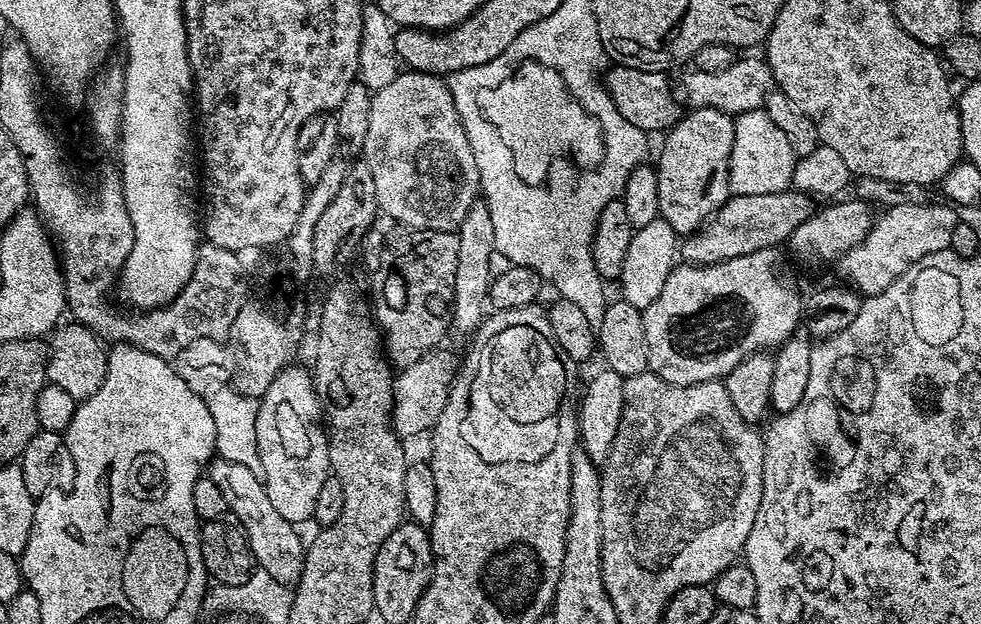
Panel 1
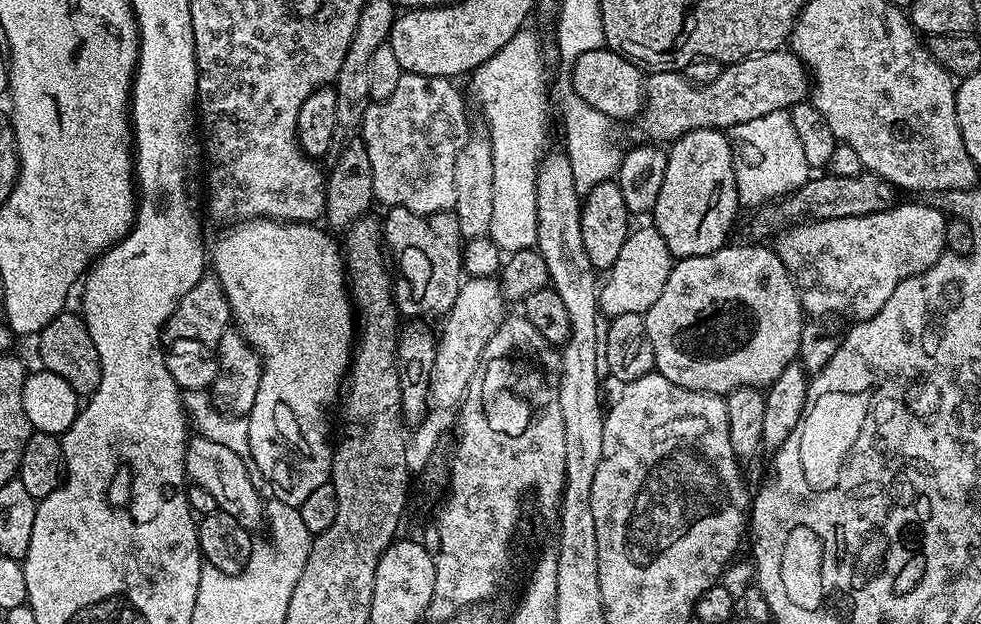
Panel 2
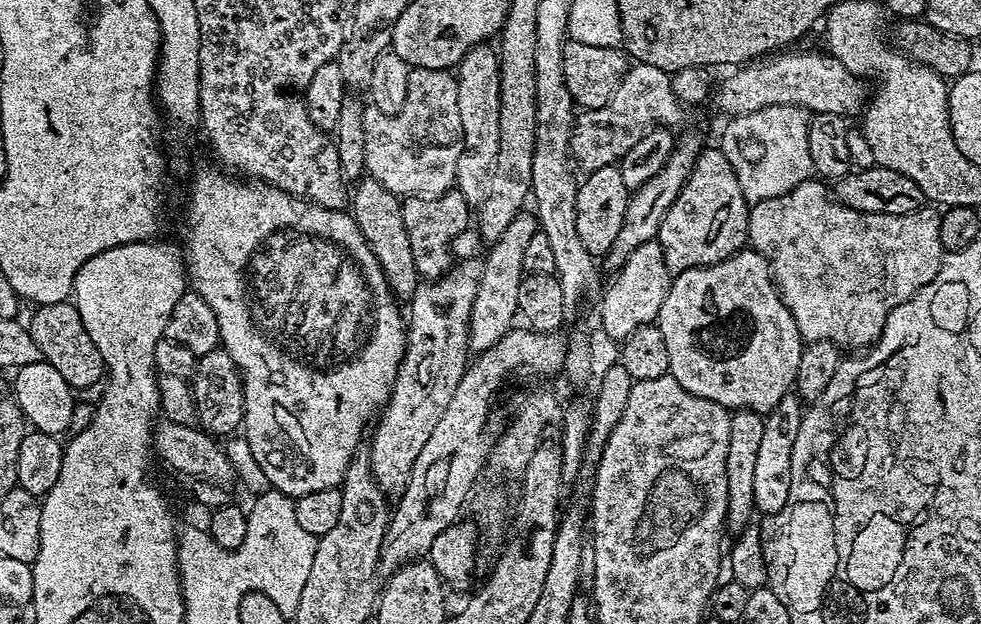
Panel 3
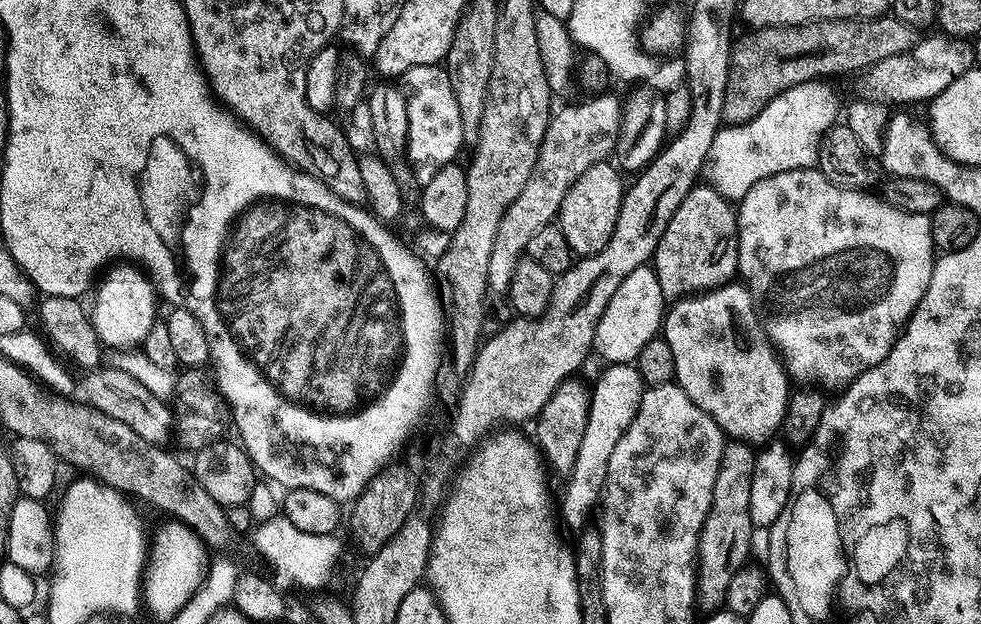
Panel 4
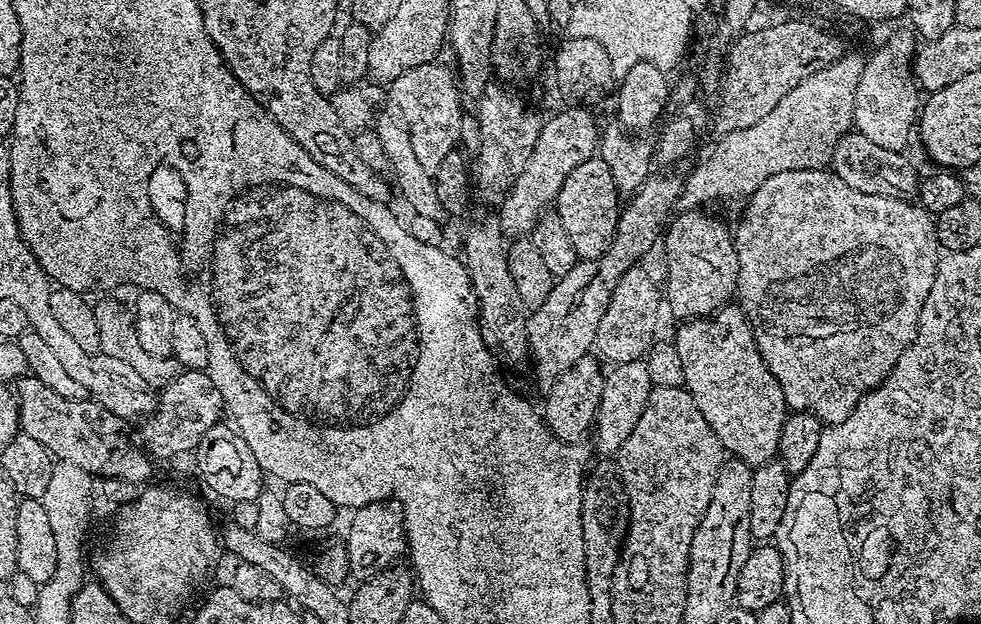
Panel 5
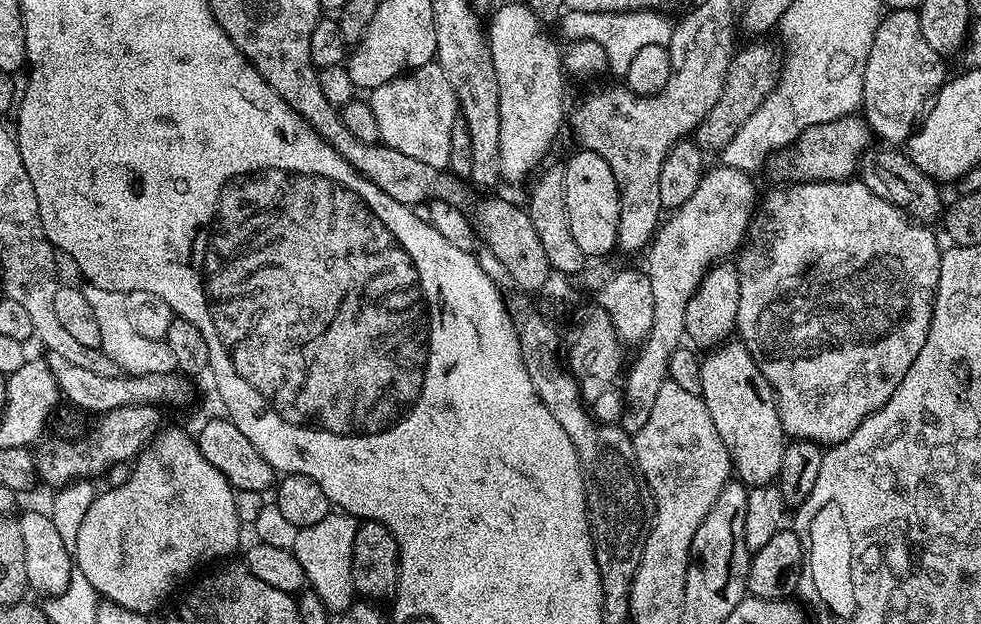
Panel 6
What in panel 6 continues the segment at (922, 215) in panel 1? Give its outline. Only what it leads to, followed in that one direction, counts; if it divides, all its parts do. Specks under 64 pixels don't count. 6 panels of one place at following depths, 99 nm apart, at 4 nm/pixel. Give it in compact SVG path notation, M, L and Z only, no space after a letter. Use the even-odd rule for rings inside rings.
M858 178L846 180L804 180L785 183L785 188L776 188L768 197L759 201L749 222L747 237L739 249L735 261L736 273L740 276L740 297L736 332L750 350L762 374L772 384L776 393L776 405L780 408L780 421L789 437L812 440L821 446L841 444L867 416L874 414L898 390L906 370L918 358L918 350L926 346L926 334L930 334L932 307L936 301L940 257L942 248L936 245L936 236L931 227L904 215L899 208L874 194Z

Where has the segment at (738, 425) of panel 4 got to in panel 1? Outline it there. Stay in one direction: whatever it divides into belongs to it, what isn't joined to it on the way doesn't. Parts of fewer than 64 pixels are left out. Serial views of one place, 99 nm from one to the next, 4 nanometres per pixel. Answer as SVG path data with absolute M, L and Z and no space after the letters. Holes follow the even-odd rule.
M767 248L717 264L681 263L674 267L658 298L643 310L650 371L671 384L701 384L728 376L750 354L785 344L801 327L802 296L800 300L792 289L796 276L782 253L780 248Z

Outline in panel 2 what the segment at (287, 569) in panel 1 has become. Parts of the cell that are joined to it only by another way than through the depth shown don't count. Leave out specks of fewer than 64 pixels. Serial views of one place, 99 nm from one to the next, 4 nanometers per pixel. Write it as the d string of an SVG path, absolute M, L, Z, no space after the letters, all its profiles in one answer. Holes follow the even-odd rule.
M199 434L193 435L187 446L184 455L185 477L192 484L202 486L202 490L214 494L219 511L238 518L241 526L249 530L256 530L260 523L265 523L266 500L265 497L260 497L260 492L252 481L253 473L250 471L249 461L238 458L238 454L234 454L234 450L227 446L222 446L219 442L210 442L210 438Z

